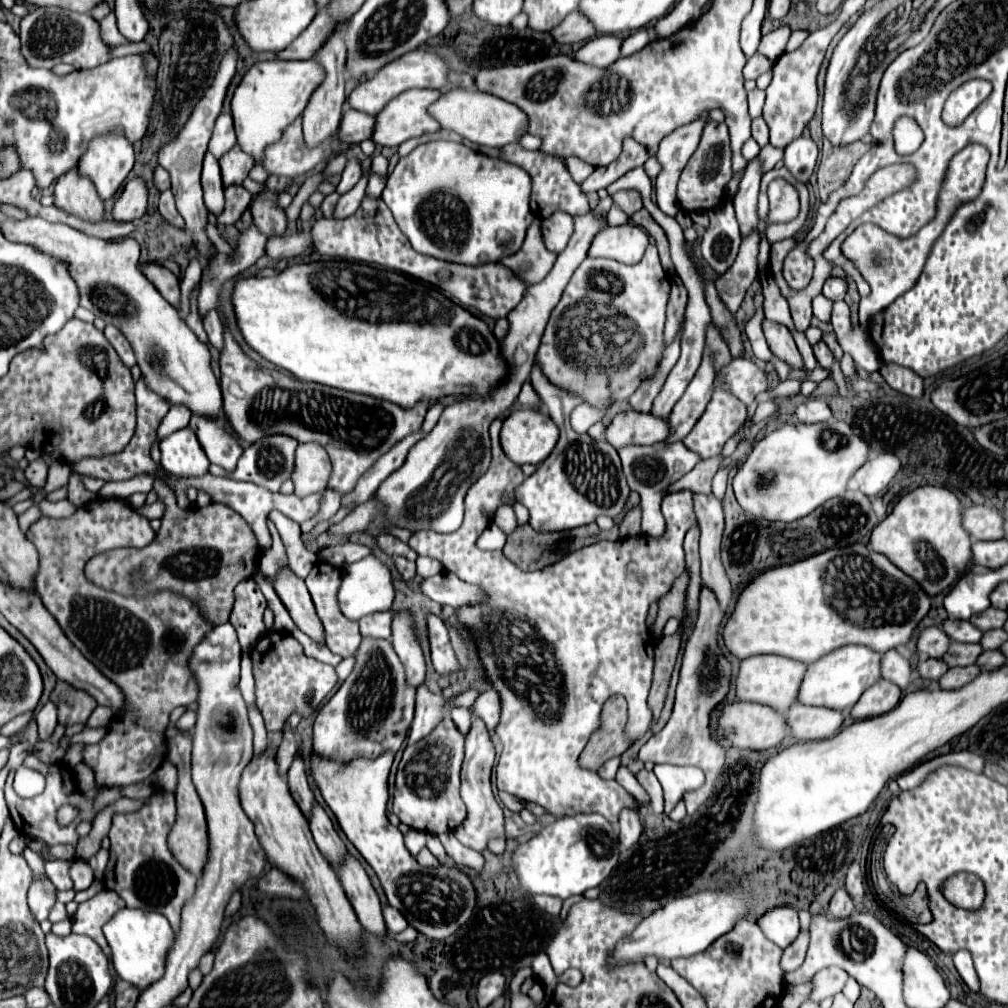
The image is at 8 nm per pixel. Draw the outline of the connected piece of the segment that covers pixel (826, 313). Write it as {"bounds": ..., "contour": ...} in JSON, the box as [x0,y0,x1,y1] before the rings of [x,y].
{"bounds":[813,294,833,322],"contour":[[[819,294],[813,300],[813,314],[821,320],[821,322],[829,322],[831,320],[831,310],[833,310],[833,302],[829,298],[825,298],[823,294]]]}

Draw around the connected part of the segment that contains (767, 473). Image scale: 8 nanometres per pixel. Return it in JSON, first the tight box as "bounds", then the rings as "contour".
{"bounds":[733,422,869,522],"contour":[[[845,422],[783,424],[769,432],[733,478],[739,506],[767,520],[793,522],[811,514],[829,498],[841,496],[851,474],[869,458],[869,446]]]}

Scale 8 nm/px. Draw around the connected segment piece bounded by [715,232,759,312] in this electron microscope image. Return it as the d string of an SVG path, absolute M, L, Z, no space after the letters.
M757 232L743 238L735 264L731 266L731 270L727 270L723 276L715 280L717 292L731 312L739 310L747 288L757 278L757 246L759 246Z

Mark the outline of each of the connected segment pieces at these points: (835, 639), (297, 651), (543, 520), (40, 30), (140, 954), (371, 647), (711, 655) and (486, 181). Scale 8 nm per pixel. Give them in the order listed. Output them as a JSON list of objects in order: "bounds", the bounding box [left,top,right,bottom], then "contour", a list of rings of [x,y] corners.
[{"bounds":[721,544,931,664],"contour":[[[855,544],[847,548],[825,550],[791,566],[779,566],[759,574],[755,582],[749,582],[741,590],[721,636],[725,648],[739,660],[755,654],[779,654],[811,664],[847,644],[867,646],[879,654],[897,648],[911,638],[913,628],[921,622],[929,608],[931,602],[927,594],[913,578],[895,568],[883,554],[873,552],[865,544]]]},{"bounds":[251,632,337,732],"contour":[[[267,632],[263,634],[251,650],[257,708],[265,718],[269,732],[281,732],[283,722],[289,714],[297,712],[301,718],[309,718],[321,706],[321,700],[337,684],[337,674],[333,666],[323,664],[311,656],[305,656],[303,646],[287,632]]]},{"bounds":[515,360,629,532],"contour":[[[537,360],[531,370],[531,384],[539,398],[543,400],[549,416],[559,426],[559,442],[555,450],[549,454],[545,462],[537,466],[537,472],[515,490],[517,502],[521,502],[529,514],[529,524],[533,530],[555,532],[555,530],[571,530],[575,526],[585,526],[595,522],[597,516],[617,516],[629,496],[629,486],[621,470],[621,460],[615,448],[611,448],[603,440],[593,440],[589,434],[577,434],[569,424],[569,412],[581,404],[575,396],[565,390],[551,386]]]},{"bounds":[21,6,111,70],"contour":[[[59,6],[37,8],[21,20],[21,50],[35,68],[53,68],[55,64],[71,64],[77,70],[95,68],[111,60],[111,46],[101,38],[99,22],[91,14],[63,10]]]},{"bounds":[103,908,175,990],"contour":[[[123,908],[103,926],[103,932],[111,946],[111,952],[113,952],[111,962],[113,962],[113,968],[119,978],[123,978],[131,986],[137,986],[143,990],[163,976],[167,950],[171,948],[171,942],[175,938],[175,934],[173,934],[167,918],[163,918],[163,914]]]},{"bounds":[313,636,415,760],"contour":[[[365,636],[355,652],[355,668],[347,676],[347,680],[339,686],[339,690],[331,696],[331,700],[319,710],[315,724],[313,724],[313,748],[329,758],[335,760],[351,760],[355,756],[375,756],[383,750],[397,752],[403,744],[407,730],[413,720],[415,710],[415,688],[405,684],[403,666],[391,646],[389,640]]]},{"bounds":[639,586,731,814],"contour":[[[703,586],[701,602],[699,602],[699,616],[683,652],[683,664],[681,664],[673,714],[669,722],[665,724],[665,728],[659,734],[651,736],[639,750],[639,758],[643,762],[651,760],[653,764],[697,766],[705,772],[705,784],[699,790],[685,792],[687,814],[693,814],[711,796],[715,778],[721,774],[723,762],[725,762],[725,750],[711,736],[711,730],[709,730],[709,714],[715,706],[723,702],[731,684],[731,664],[727,662],[727,658],[721,654],[721,648],[719,648],[719,630],[721,630],[723,618],[725,618],[725,612],[721,610],[717,596],[713,594],[711,588]]]},{"bounds":[381,140,535,266],"contour":[[[439,140],[421,144],[409,156],[401,158],[389,176],[381,198],[393,212],[397,226],[409,238],[413,250],[445,262],[477,266],[483,262],[499,262],[501,258],[515,254],[521,248],[525,230],[535,218],[529,208],[529,194],[531,178],[523,168],[501,158],[477,154],[457,142]]]}]

